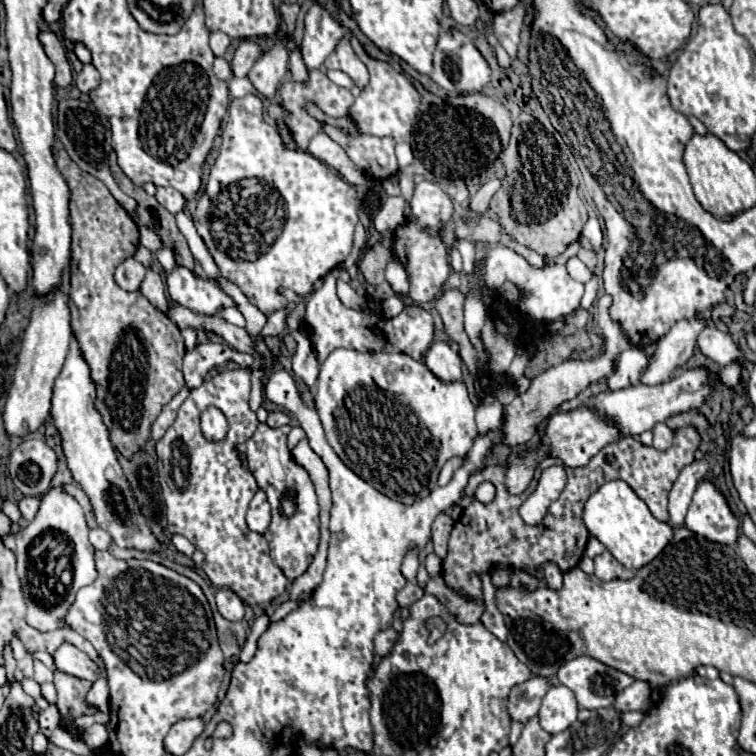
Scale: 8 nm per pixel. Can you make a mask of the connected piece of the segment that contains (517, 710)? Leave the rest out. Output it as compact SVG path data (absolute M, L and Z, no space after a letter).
M532 677L526 683L516 685L508 697L508 715L512 721L526 725L532 717L538 715L540 701L546 695L550 683L544 677Z

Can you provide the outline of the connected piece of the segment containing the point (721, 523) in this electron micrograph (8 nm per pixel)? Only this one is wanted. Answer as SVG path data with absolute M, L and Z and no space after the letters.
M700 481L688 507L686 527L696 535L722 545L734 545L740 521L732 515L726 499L710 481Z

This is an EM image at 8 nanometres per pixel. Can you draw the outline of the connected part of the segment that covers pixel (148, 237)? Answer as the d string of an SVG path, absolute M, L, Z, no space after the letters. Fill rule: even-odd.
M140 227L140 245L150 249L152 253L156 253L158 249L164 247L164 241L160 239L160 235L156 231L152 231L150 227Z

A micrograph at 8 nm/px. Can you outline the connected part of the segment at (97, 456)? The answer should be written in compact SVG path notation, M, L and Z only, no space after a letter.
M72 337L66 363L62 367L62 373L56 377L54 393L52 393L52 419L54 419L54 427L60 431L60 437L62 437L62 449L66 455L68 469L74 481L88 495L94 507L98 525L112 535L118 547L158 551L158 541L140 513L140 507L116 459L116 451L110 443L110 433L102 423L102 415L96 409L94 401L96 401L96 387L90 377L90 367L82 357L76 337Z

